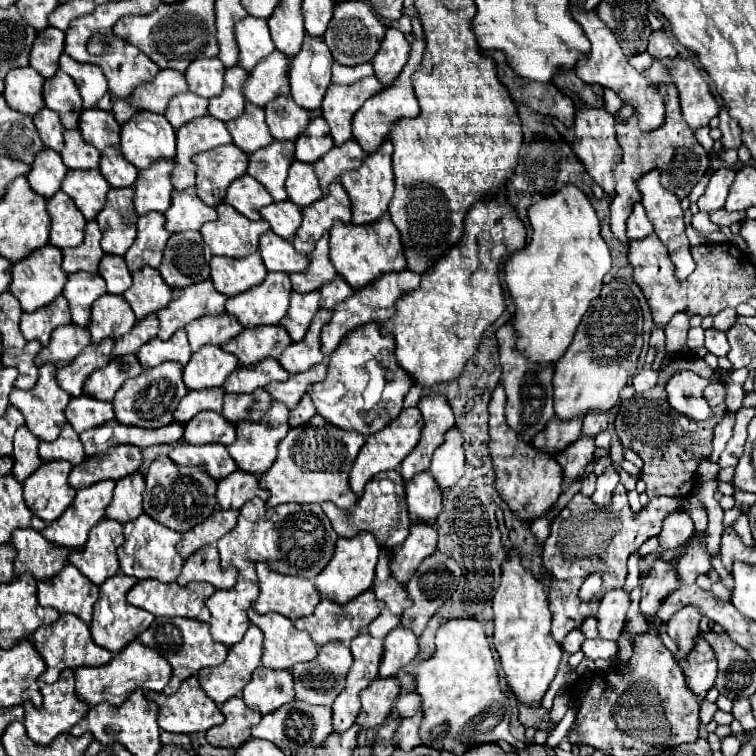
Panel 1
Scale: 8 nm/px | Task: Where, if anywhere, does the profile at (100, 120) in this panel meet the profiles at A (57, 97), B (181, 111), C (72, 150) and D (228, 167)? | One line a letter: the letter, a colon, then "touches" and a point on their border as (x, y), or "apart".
A: touches (78, 118)
B: apart
C: touches (88, 143)
D: apart

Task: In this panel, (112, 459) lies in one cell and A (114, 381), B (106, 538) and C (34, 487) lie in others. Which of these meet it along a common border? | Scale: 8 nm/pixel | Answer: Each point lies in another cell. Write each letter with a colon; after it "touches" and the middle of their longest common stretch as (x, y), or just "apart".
A: apart
B: apart
C: touches (69, 483)

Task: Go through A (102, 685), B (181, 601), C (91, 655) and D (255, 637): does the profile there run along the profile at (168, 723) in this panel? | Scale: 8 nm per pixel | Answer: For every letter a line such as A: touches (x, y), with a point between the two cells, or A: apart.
A: touches (153, 690)
B: apart
C: apart
D: touches (207, 693)

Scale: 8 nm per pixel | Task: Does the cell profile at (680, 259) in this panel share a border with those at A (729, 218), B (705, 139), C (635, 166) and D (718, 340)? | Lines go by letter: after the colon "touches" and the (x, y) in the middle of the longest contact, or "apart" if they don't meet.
A: apart
B: apart
C: touches (660, 182)
D: apart

